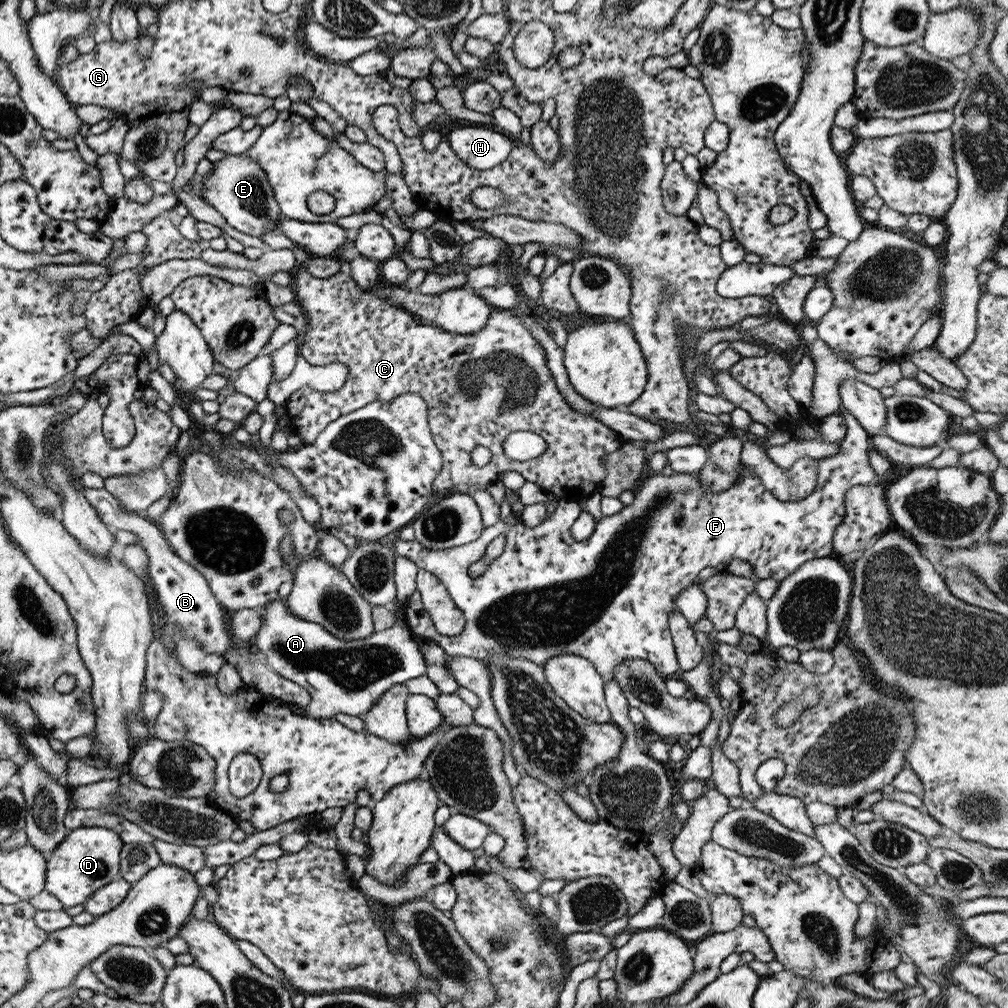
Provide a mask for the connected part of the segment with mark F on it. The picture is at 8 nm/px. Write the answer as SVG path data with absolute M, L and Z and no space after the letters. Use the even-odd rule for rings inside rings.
M839 406L836 414L846 424L839 450L833 456L815 459L815 488L807 498L797 502L777 500L765 491L759 478L748 469L741 474L740 481L733 482L723 492L705 490L697 480L699 471L691 474L672 472L669 476L648 473L635 488L631 504L611 516L602 516L585 541L574 542L570 537L572 518L580 512L578 504L561 500L552 514L533 528L525 528L520 522L504 523L498 520L463 546L426 550L414 540L395 540L391 548L394 556L407 558L418 570L431 574L461 611L464 626L453 636L437 633L416 591L404 603L404 620L415 638L435 642L448 657L463 656L485 661L495 654L507 654L511 658L525 658L542 667L553 656L575 654L589 660L595 672L605 678L612 678L613 666L621 659L637 657L651 663L660 676L669 677L678 670L678 664L666 618L676 611L674 604L677 594L697 583L697 574L703 568L727 564L730 559L736 558L751 565L757 580L771 578L778 583L809 560L833 556L833 529L845 515L845 491L853 485L864 485L876 479L867 459L869 447L865 430L843 407ZM499 534L505 536L503 552L481 572L481 576L471 578L467 574L469 566L483 558L487 544Z

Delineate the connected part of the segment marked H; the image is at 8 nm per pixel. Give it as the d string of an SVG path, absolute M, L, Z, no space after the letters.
M470 125L455 126L447 134L451 151L473 170L489 170L505 160L515 144L496 128Z

